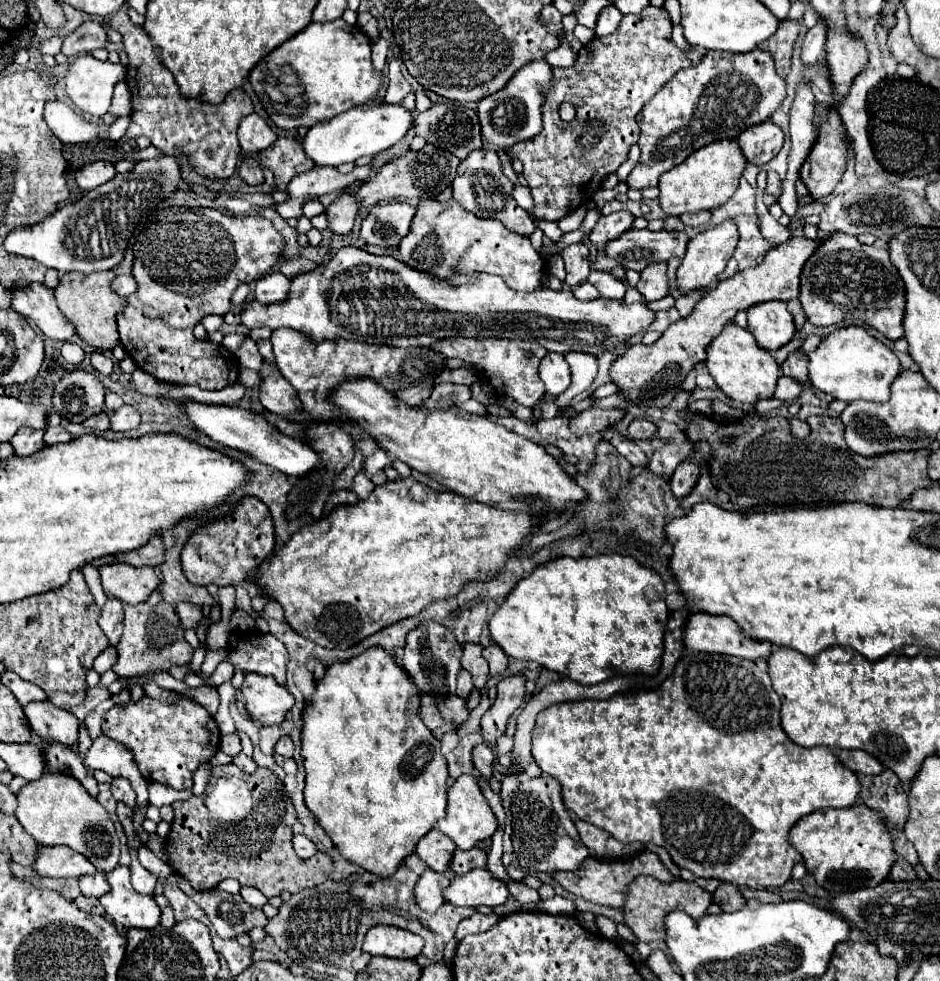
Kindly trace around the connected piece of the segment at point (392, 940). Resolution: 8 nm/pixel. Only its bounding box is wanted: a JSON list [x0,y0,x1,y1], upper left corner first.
[363,925,423,959]

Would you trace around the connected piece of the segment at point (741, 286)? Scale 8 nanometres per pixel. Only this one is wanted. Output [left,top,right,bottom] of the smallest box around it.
[609,237,821,407]

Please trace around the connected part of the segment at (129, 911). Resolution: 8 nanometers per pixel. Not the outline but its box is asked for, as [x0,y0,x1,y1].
[99,865,161,929]

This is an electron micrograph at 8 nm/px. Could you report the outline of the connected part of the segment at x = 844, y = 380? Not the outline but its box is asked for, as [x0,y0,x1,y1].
[809,325,901,401]

